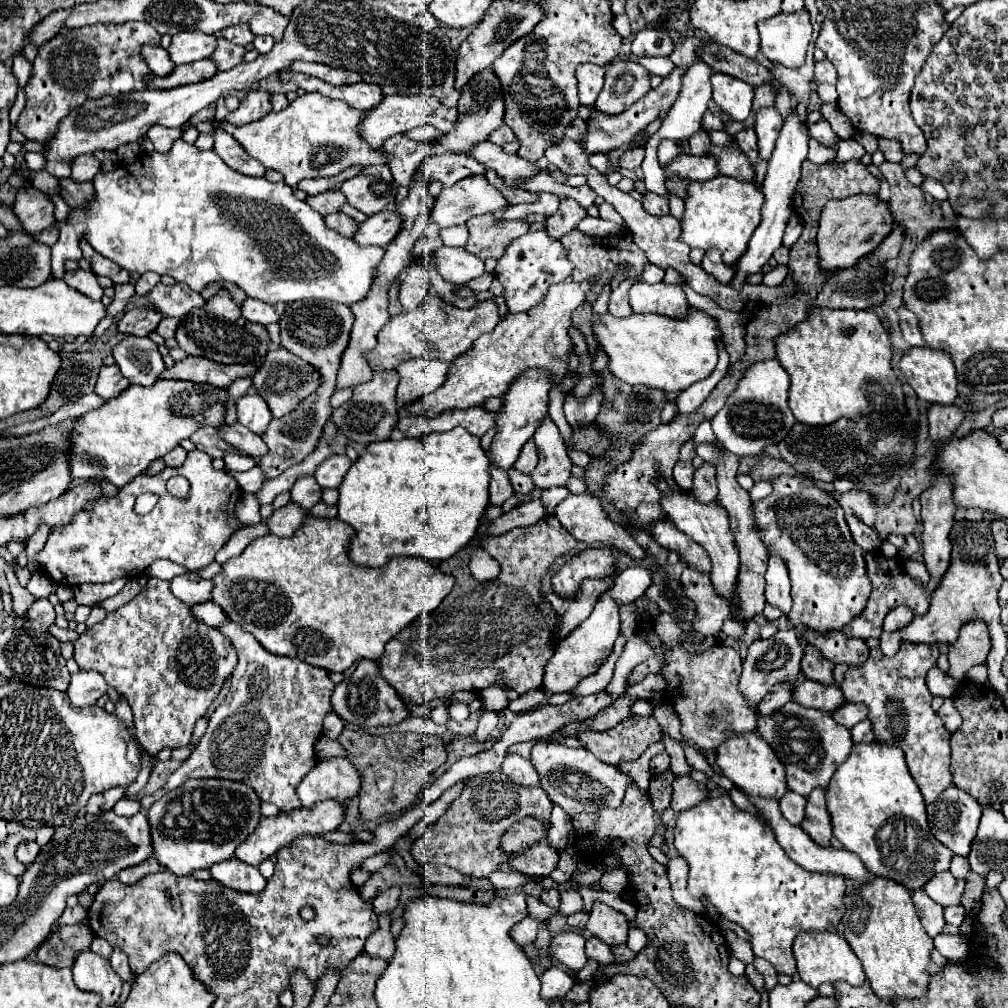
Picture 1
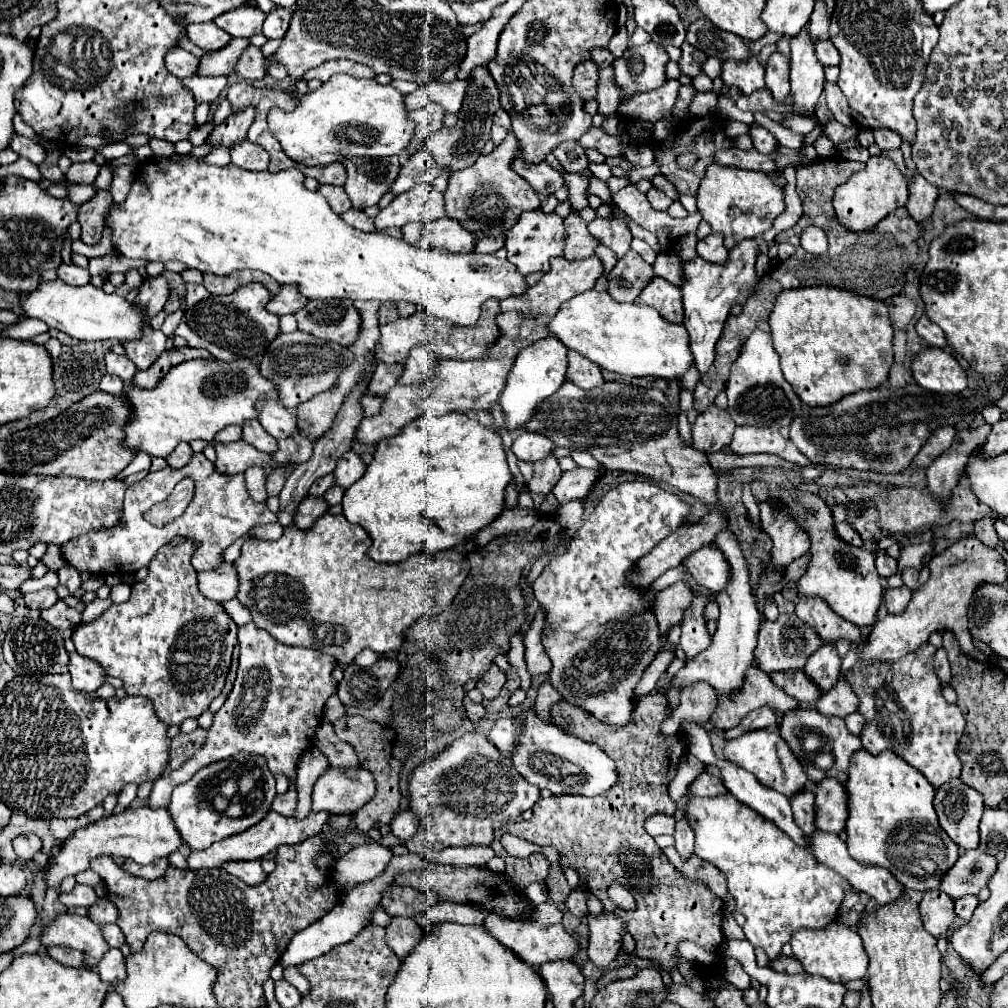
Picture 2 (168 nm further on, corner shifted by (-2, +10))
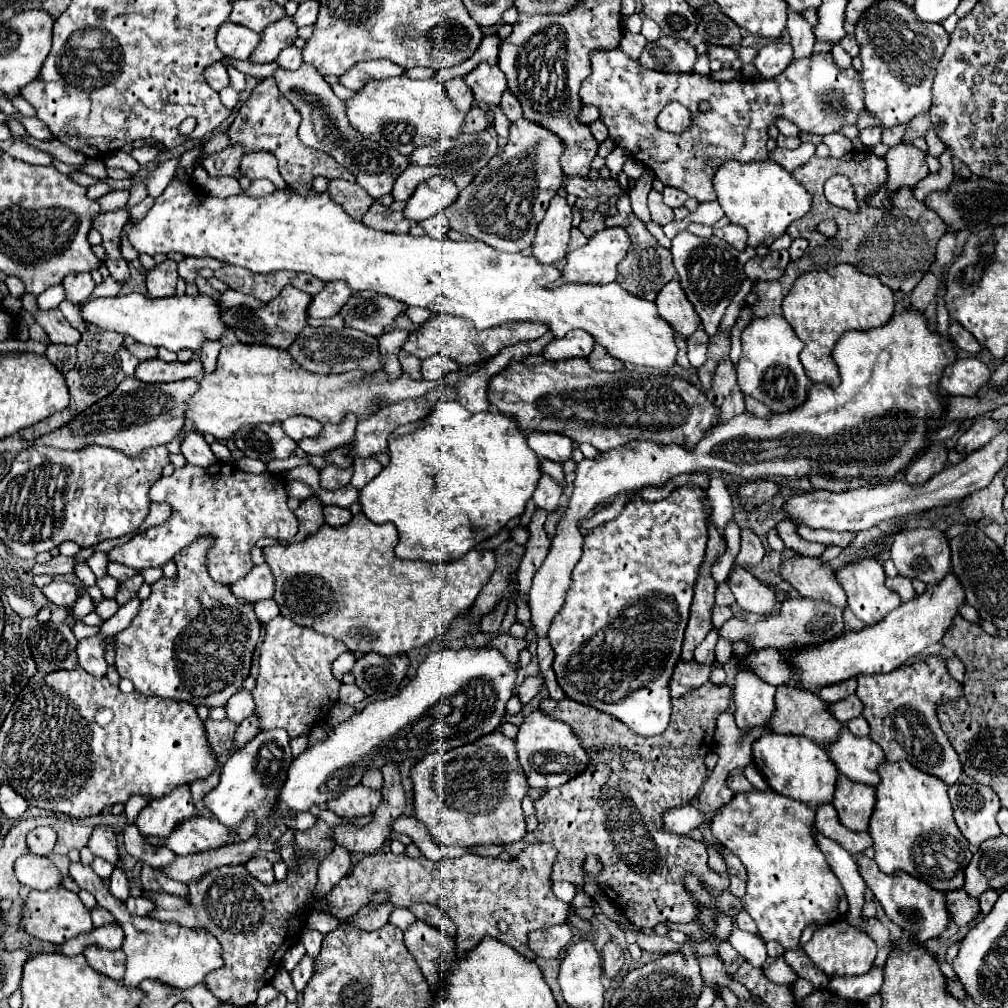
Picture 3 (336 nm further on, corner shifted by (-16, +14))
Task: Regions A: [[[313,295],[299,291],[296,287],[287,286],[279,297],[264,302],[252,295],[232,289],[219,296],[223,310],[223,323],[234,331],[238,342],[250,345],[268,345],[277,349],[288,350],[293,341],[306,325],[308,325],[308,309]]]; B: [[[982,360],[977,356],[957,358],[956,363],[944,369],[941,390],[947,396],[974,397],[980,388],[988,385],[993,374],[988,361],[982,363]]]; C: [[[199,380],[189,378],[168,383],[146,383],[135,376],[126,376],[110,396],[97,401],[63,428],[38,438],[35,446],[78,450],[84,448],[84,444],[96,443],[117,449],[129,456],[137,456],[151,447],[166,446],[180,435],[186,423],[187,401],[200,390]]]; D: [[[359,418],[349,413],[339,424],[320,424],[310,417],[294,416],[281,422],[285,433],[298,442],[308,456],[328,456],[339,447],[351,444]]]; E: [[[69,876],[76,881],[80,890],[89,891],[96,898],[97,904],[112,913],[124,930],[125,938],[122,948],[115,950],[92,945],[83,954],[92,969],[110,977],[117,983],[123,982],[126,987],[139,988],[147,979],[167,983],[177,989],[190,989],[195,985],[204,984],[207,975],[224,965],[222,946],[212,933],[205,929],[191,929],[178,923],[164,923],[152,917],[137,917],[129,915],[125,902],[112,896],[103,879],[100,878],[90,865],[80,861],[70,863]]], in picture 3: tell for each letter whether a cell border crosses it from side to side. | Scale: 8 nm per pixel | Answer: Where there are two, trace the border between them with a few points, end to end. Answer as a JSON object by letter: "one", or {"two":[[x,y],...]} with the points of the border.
{"A":{"two":[[267,302],[259,308],[252,308],[241,304],[224,309]]},"B":"one","C":"one","D":{"two":[[325,424],[316,436],[304,437],[298,442]]},"E":{"two":[[122,948],[121,950],[124,953],[123,981]]}}

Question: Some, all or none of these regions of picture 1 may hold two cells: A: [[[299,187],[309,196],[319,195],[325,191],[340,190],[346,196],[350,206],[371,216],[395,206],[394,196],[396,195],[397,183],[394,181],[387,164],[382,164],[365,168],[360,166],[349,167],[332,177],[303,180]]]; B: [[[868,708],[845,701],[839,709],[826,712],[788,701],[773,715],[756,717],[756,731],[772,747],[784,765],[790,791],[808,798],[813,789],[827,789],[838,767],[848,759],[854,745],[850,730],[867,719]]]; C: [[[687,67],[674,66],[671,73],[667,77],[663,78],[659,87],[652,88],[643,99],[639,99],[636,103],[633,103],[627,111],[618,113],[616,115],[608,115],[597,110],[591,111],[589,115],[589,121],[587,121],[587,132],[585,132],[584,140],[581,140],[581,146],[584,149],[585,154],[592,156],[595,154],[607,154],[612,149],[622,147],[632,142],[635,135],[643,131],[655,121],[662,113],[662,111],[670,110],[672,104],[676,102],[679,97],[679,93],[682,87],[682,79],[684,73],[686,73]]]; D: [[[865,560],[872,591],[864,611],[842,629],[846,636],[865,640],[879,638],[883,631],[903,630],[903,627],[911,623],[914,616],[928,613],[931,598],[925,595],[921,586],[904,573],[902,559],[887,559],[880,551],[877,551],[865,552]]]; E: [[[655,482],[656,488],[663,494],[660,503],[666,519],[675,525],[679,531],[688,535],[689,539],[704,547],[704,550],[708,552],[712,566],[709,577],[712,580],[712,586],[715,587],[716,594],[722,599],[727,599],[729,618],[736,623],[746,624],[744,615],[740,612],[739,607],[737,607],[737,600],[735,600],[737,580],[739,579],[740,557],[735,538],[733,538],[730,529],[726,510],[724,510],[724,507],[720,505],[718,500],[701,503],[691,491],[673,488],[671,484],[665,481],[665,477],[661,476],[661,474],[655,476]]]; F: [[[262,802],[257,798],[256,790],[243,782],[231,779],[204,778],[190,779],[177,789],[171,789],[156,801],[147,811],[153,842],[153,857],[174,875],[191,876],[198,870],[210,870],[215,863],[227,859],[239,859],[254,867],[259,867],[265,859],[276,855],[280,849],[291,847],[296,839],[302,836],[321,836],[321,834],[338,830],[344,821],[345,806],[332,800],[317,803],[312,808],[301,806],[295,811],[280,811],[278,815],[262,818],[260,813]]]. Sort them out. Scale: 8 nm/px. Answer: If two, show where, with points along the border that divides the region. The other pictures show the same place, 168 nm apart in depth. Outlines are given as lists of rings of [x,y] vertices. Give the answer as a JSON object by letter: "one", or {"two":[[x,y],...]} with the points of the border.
{"A":{"two":[[363,168],[358,174],[348,178],[339,189]]},"B":{"two":[[831,712],[831,716],[848,729]]},"C":"one","D":{"two":[[914,615],[905,604],[899,604],[892,608],[883,618],[883,630]]},"E":"one","F":{"two":[[262,818],[256,828],[232,852],[233,857]]}}

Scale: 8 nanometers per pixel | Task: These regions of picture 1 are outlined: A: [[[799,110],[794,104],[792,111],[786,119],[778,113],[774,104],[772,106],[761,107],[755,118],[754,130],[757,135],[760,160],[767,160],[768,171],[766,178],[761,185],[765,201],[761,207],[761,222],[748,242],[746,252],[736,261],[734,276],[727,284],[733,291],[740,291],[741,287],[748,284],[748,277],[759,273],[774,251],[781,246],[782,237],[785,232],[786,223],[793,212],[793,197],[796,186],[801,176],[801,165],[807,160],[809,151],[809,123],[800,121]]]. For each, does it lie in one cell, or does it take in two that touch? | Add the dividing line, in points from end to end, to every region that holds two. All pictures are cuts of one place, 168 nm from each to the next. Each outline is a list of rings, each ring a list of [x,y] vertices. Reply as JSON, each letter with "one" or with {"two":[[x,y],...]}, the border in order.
{"A":{"two":[[783,121],[775,141],[769,160]]}}

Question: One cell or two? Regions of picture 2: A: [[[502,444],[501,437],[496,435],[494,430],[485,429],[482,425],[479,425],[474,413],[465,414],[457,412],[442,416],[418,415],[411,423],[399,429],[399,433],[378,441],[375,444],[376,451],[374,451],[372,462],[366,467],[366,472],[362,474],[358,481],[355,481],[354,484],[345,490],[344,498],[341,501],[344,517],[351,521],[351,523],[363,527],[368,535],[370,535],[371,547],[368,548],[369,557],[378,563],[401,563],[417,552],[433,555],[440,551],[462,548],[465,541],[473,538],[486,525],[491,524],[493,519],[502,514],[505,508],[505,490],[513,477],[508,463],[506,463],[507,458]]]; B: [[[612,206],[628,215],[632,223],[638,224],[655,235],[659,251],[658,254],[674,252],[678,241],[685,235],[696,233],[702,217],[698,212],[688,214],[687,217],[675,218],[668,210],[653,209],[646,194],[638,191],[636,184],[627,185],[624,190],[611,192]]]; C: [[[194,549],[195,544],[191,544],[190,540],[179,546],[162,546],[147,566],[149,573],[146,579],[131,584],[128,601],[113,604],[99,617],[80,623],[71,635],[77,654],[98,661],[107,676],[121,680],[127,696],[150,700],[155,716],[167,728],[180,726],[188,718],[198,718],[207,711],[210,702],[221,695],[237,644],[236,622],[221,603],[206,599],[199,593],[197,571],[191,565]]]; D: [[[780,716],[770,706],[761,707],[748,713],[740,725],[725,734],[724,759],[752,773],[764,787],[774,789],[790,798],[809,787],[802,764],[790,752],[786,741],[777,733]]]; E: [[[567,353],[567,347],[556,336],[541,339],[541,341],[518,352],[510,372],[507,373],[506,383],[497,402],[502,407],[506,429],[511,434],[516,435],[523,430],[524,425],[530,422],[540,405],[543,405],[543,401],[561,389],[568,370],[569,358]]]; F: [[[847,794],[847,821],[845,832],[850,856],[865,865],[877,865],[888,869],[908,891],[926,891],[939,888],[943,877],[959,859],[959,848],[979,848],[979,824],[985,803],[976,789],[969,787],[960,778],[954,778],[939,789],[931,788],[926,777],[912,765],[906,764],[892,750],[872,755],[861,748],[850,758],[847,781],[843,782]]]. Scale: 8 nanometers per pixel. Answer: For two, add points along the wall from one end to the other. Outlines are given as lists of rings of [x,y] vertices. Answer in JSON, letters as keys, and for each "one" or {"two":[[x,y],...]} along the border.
{"A":"one","B":"one","C":"one","D":{"two":[[776,730],[768,728],[746,730],[738,736],[726,740]]},"E":"one","F":{"two":[[935,790],[932,805],[939,825],[959,847]]}}

